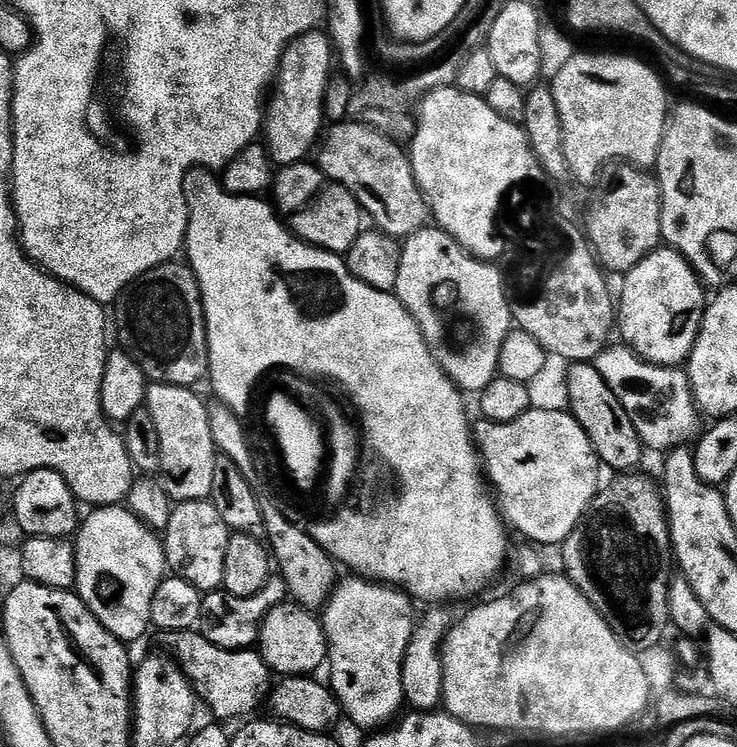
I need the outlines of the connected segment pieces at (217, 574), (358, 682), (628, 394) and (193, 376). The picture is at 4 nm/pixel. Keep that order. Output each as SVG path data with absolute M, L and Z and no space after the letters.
M211 499L177 503L170 514L170 526L162 533L167 567L202 594L223 589L229 535L226 522L222 522L222 514L218 514Z
M360 574L348 575L345 580L337 579L322 609L328 639L326 672L332 675L330 687L340 701L343 715L360 728L376 730L387 725L387 720L401 711L400 704L402 708L405 703L402 662L414 627L414 600L407 591L391 583L377 582Z
M624 344L609 345L593 360L598 374L630 415L640 440L647 449L667 451L674 443L676 425L694 412L692 390L687 373L678 366L651 364Z
M187 263L157 264L154 270L142 274L128 285L119 304L116 316L114 312L114 324L120 327L124 335L123 351L136 359L149 381L192 388L208 376L208 323L204 317L204 299L200 293L200 283Z

